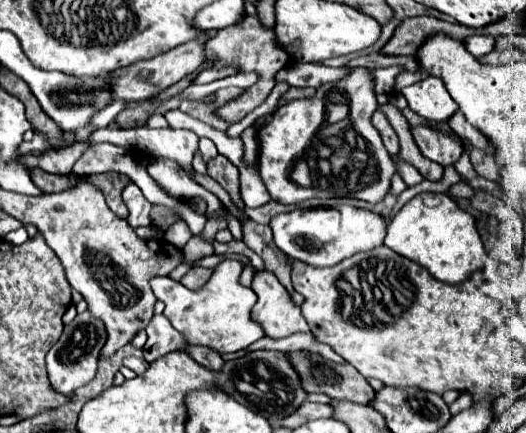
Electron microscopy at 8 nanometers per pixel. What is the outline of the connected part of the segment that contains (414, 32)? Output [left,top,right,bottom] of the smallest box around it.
[381,17,491,55]

